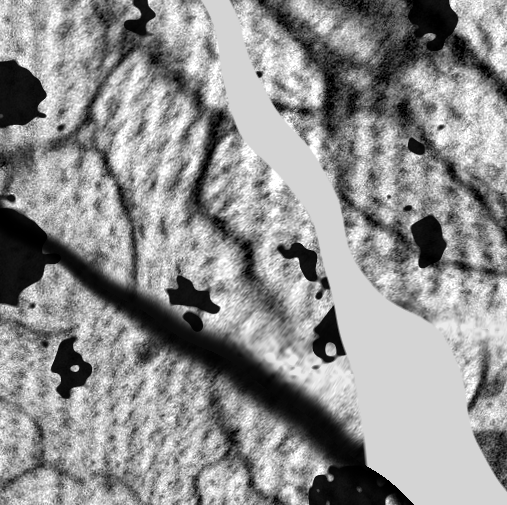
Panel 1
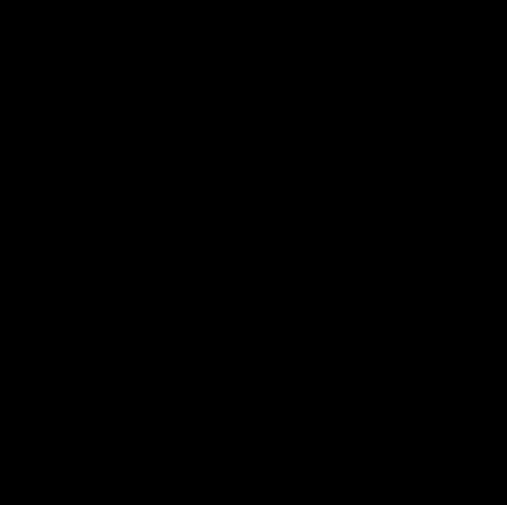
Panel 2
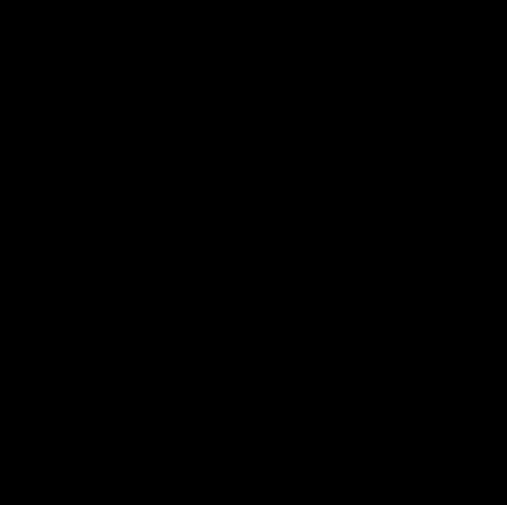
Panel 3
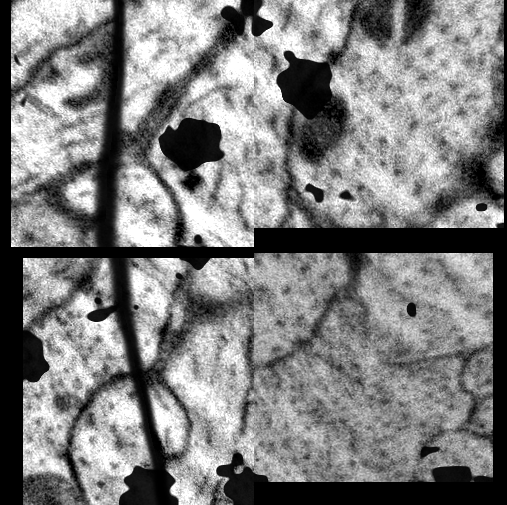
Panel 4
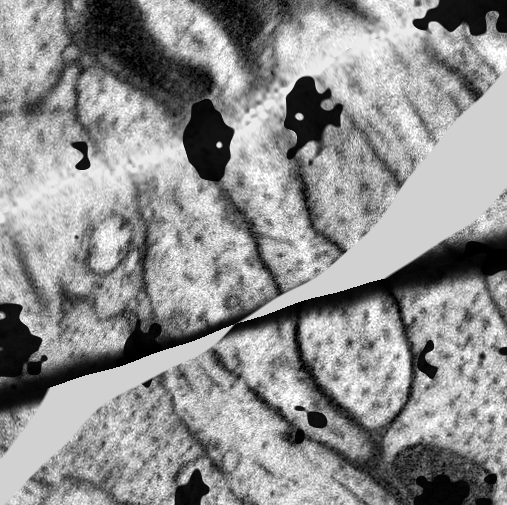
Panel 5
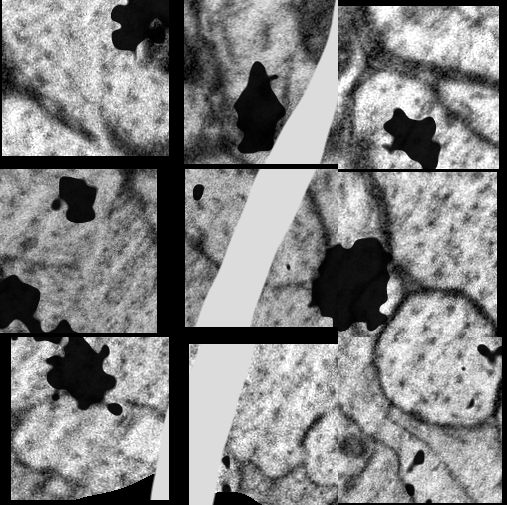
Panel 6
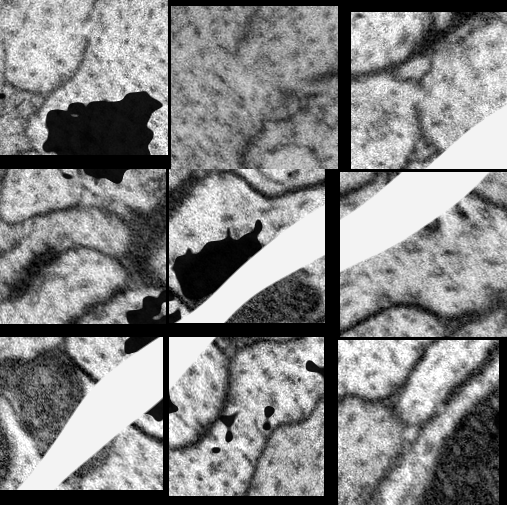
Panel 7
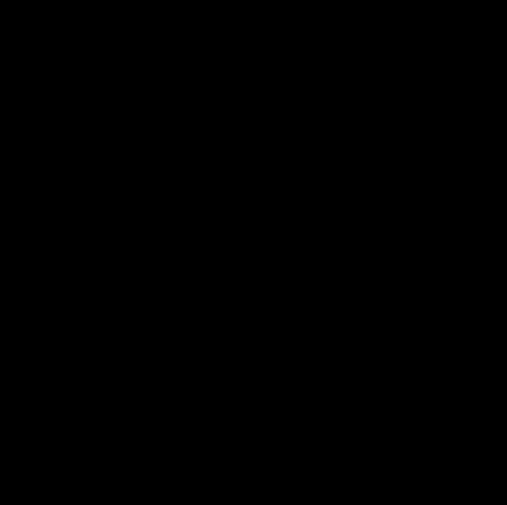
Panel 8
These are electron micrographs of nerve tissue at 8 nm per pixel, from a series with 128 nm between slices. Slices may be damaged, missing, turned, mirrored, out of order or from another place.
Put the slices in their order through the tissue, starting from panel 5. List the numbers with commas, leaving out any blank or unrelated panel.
5, 1, 7, 4, 6

